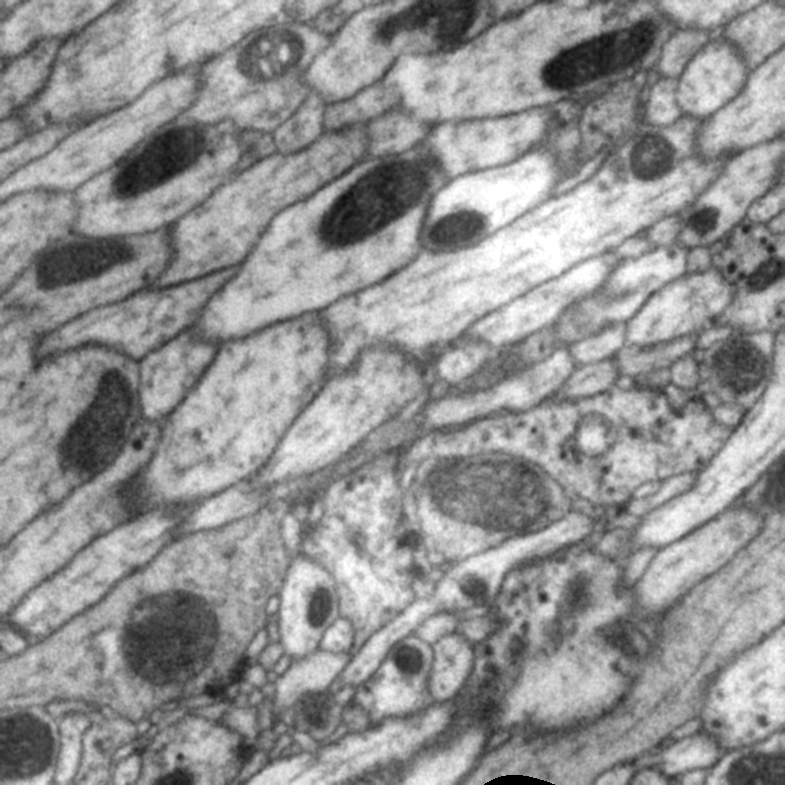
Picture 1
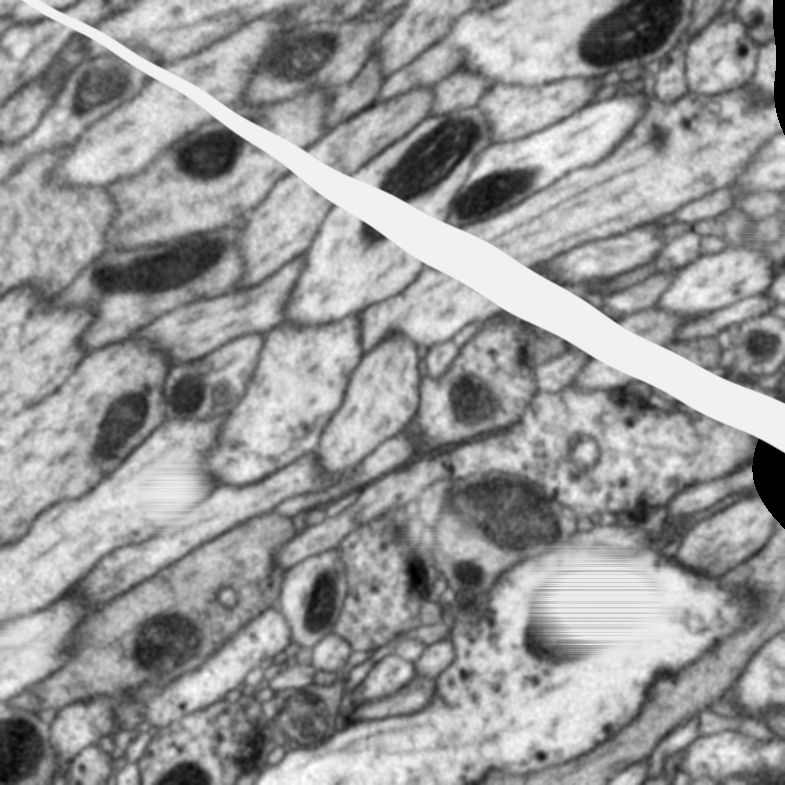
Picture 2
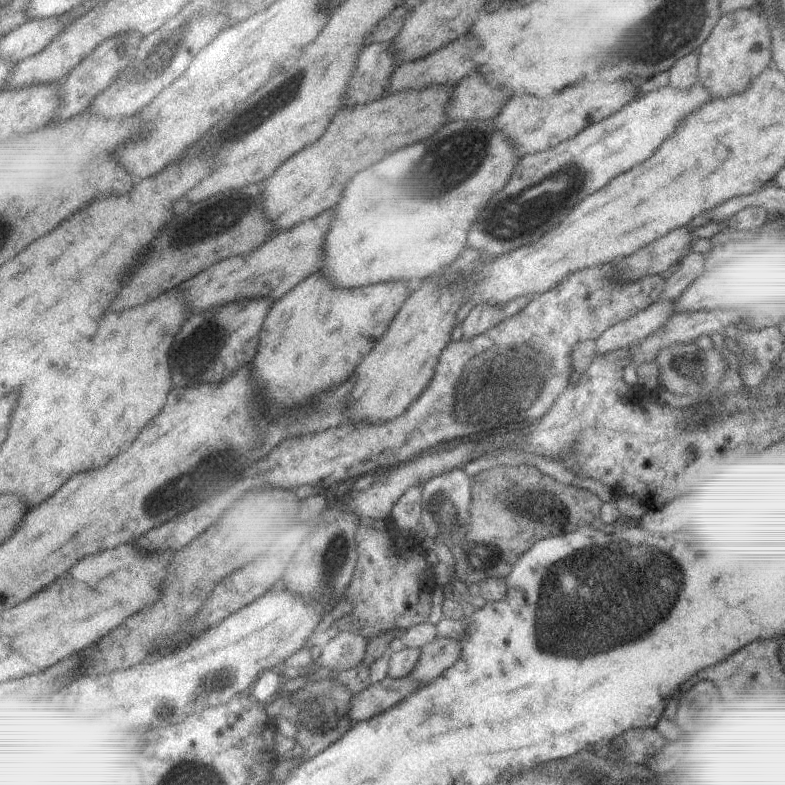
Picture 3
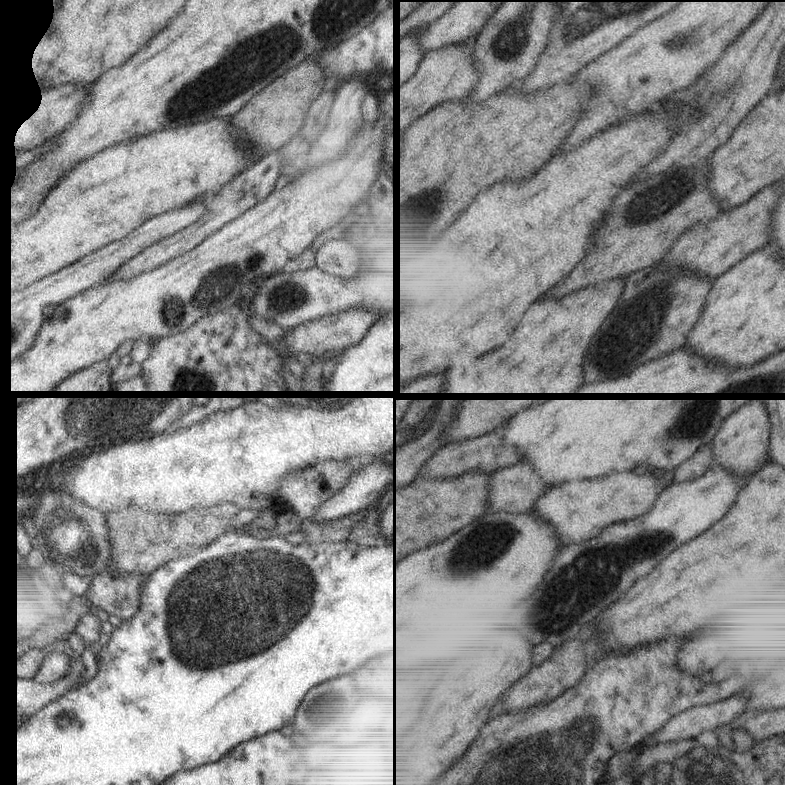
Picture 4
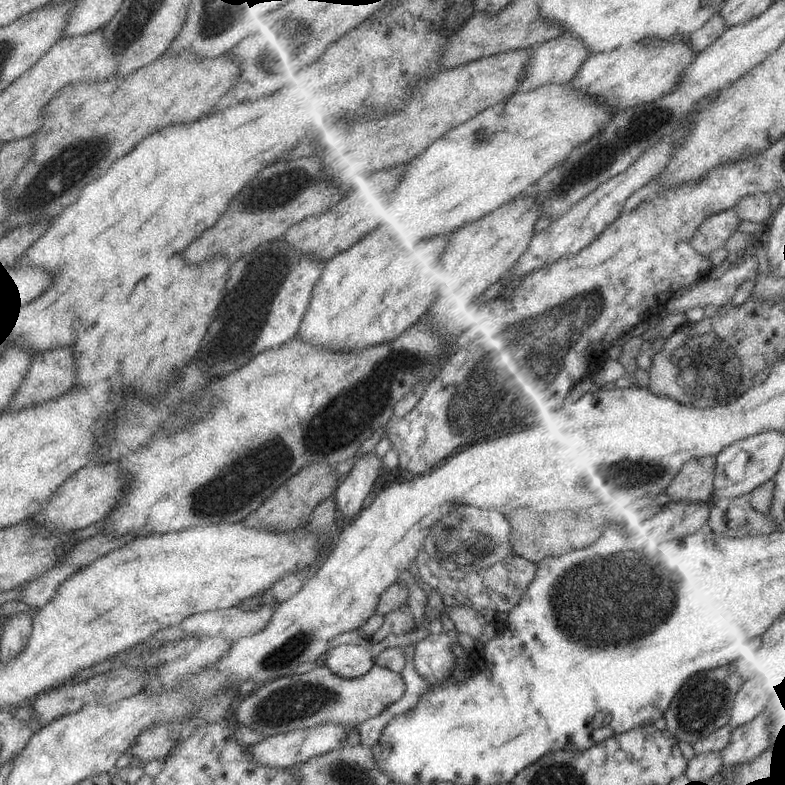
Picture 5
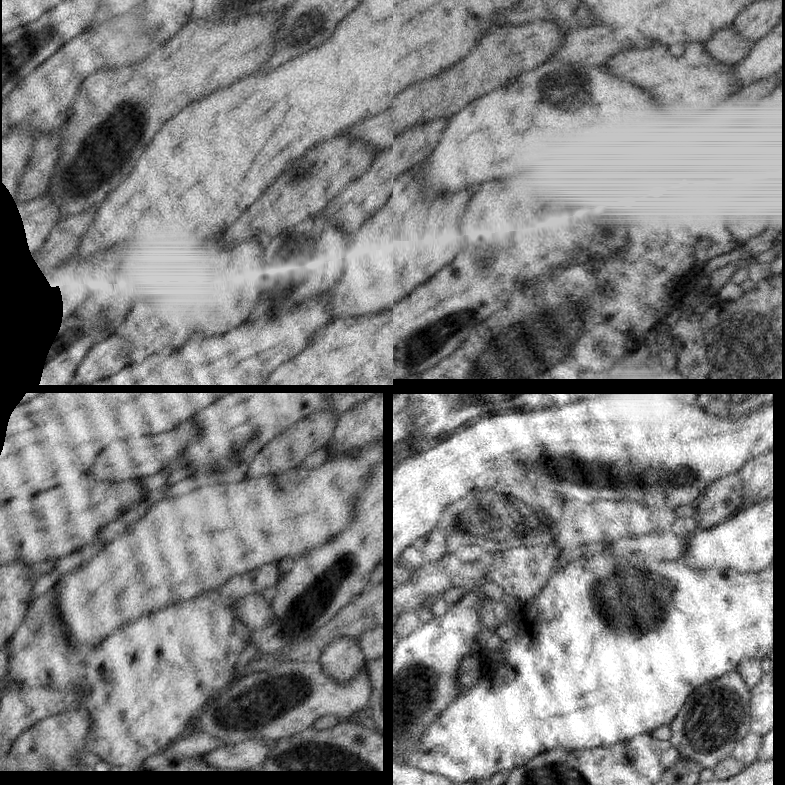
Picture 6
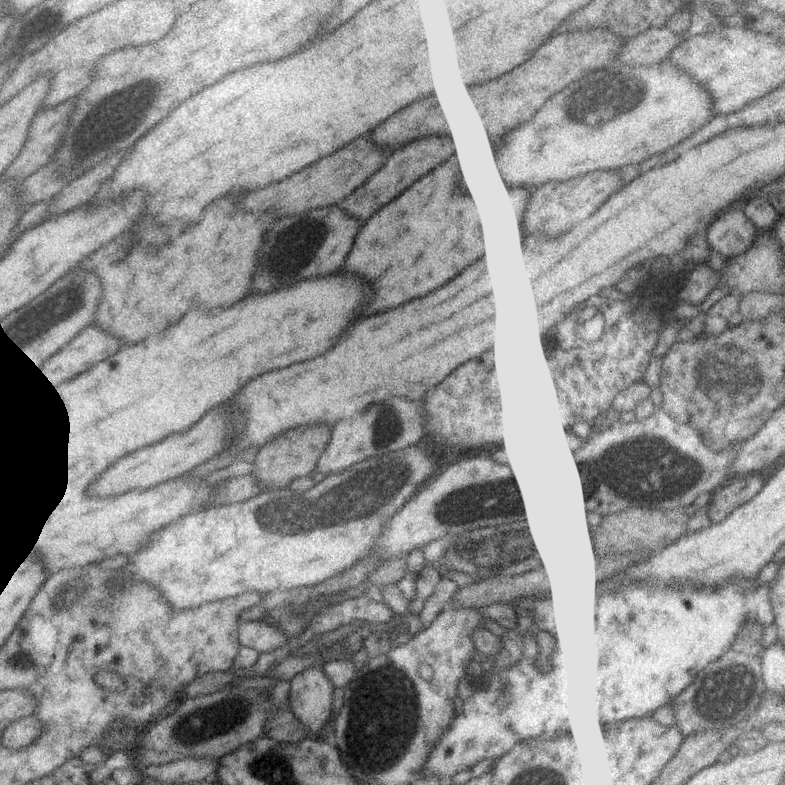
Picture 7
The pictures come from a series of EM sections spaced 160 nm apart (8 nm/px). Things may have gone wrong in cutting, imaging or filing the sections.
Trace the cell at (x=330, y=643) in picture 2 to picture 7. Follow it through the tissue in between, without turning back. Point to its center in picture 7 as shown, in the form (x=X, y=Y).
(x=311, y=694)

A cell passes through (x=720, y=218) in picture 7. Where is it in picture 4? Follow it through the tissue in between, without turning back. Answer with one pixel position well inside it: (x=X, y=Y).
(x=698, y=655)

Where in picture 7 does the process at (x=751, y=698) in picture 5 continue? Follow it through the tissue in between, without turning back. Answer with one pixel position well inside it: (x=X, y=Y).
(x=778, y=670)

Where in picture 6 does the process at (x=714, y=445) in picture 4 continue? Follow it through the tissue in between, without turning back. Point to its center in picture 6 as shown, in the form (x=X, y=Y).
(x=754, y=21)

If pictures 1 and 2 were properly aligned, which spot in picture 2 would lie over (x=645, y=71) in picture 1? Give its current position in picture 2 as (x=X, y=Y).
(x=645, y=58)

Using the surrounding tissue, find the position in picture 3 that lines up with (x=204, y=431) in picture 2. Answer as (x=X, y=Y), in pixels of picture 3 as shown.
(x=195, y=410)

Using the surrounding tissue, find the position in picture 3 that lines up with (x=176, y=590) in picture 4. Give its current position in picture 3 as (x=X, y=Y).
(x=552, y=579)

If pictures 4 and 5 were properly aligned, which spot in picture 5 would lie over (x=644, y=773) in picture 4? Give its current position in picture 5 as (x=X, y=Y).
(x=621, y=356)

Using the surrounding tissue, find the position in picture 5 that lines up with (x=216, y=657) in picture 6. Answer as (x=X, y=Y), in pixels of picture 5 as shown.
(x=228, y=667)

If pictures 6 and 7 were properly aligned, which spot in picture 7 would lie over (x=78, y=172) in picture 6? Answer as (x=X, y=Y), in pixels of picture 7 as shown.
(x=48, y=166)

